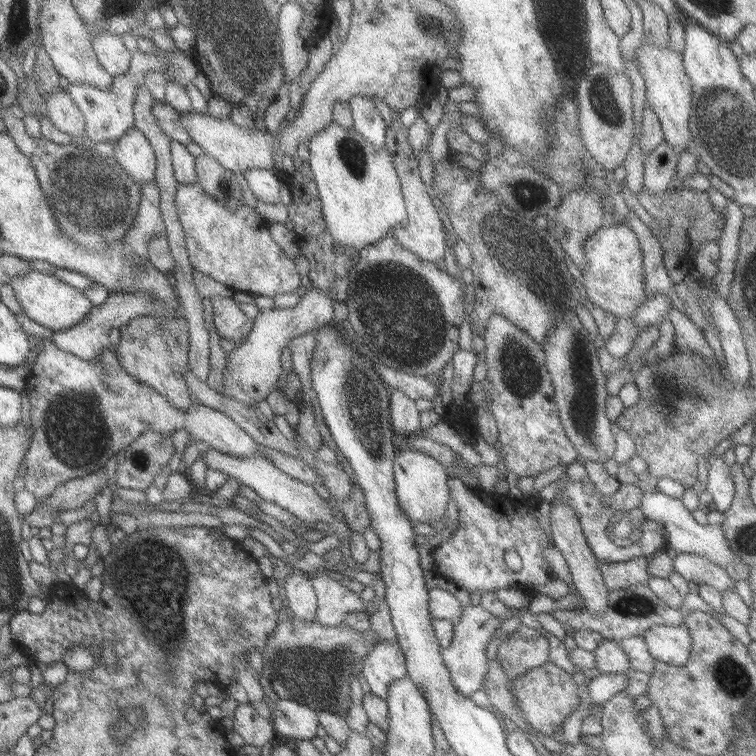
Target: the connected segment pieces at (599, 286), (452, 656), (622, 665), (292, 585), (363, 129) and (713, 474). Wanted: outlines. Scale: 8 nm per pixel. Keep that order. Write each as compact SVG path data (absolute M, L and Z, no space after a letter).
M624 222L601 226L585 239L584 266L580 268L583 300L618 319L630 318L644 301L642 255L633 231Z
M463 599L462 605L459 619L451 622L453 626L452 639L447 647L441 648L440 655L453 687L459 691L459 694L469 697L475 690L481 688L481 681L485 677L488 665L485 657L485 646L487 646L491 635L497 630L502 620L493 616L478 604L471 605Z
M603 639L595 650L595 668L605 674L624 674L629 670L630 660L623 650L623 643Z
M292 572L285 576L284 581L280 590L280 597L283 599L284 607L295 618L315 622L317 600L313 586L309 582L309 575L299 575Z
M351 96L346 103L352 118L351 129L361 135L373 149L383 149L386 126L371 99L363 96Z
M709 456L707 460L707 483L704 487L715 504L715 514L721 514L729 508L734 496L734 484L729 474L728 465L721 456Z

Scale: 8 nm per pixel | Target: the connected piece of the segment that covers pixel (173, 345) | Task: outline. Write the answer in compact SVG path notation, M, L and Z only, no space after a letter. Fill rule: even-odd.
M137 316L118 327L119 340L111 351L119 365L142 386L147 386L179 411L187 411L190 405L188 389L182 375L188 372L188 332L183 318L165 321L161 318Z

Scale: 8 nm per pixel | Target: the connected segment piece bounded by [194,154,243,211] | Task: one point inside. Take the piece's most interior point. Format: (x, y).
(215, 181)

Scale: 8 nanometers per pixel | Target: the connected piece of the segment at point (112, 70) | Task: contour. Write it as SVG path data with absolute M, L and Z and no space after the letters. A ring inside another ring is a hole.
M99 31L91 37L90 46L99 66L112 77L123 75L130 63L130 52L124 48L122 40L115 34Z

